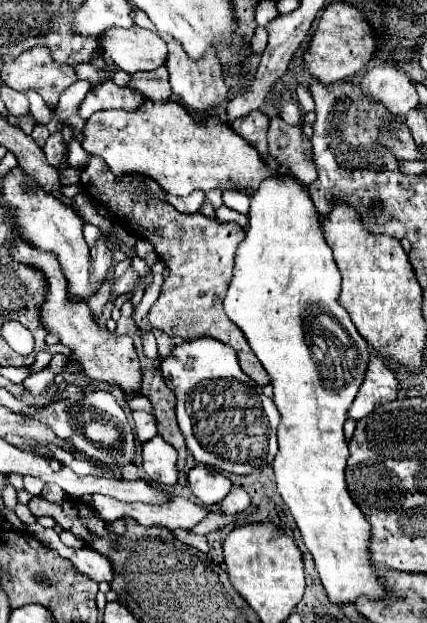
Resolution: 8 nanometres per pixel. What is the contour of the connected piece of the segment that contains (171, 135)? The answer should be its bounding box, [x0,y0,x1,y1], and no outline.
[81,100,277,196]

